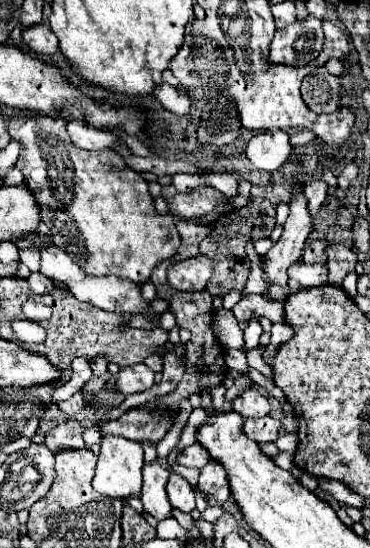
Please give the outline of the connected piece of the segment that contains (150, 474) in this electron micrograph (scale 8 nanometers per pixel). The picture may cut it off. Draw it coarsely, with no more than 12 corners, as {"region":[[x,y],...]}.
{"region":[[156,458],[144,464],[140,498],[156,520],[172,516],[170,472]]}

